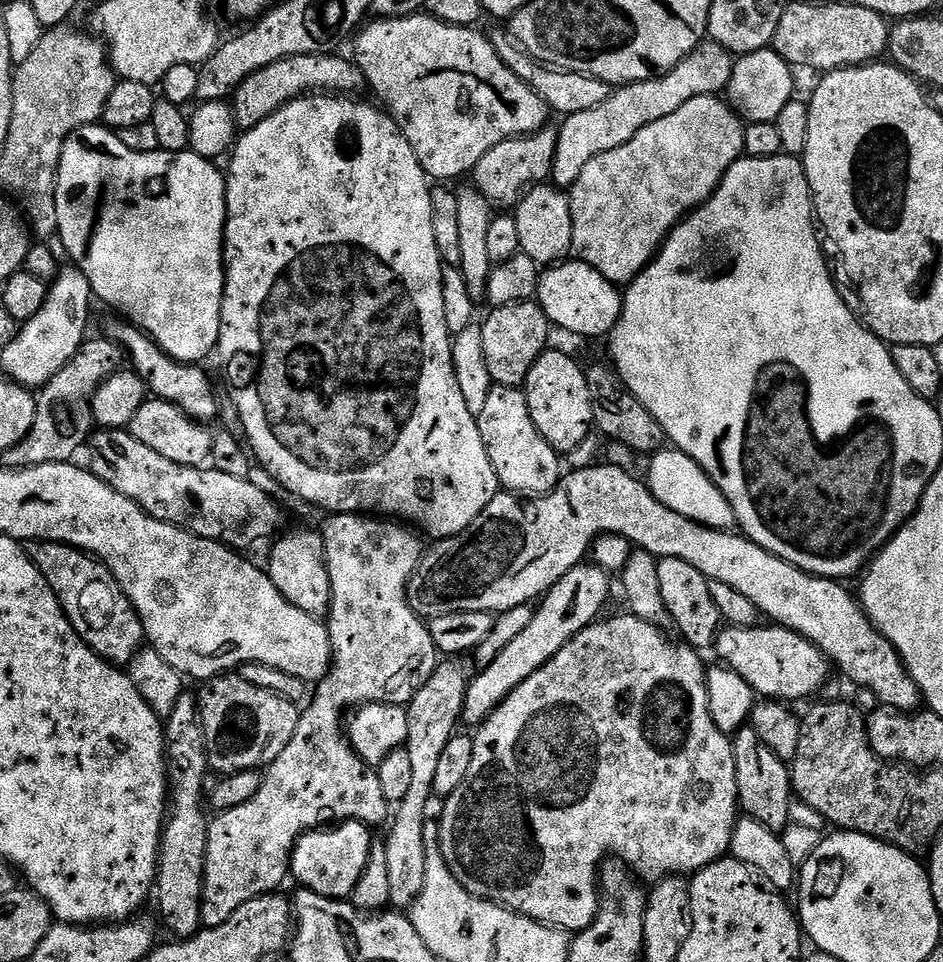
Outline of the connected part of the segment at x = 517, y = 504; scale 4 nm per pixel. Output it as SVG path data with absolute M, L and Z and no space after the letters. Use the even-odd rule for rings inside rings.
M596 464L593 468L580 468L577 472L565 471L561 475L560 483L548 493L547 496L539 498L521 498L515 492L507 490L497 491L496 496L486 506L486 510L482 510L482 514L478 514L478 518L474 518L474 522L470 522L470 526L466 526L466 530L462 530L456 536L448 536L445 540L437 540L431 546L432 549L425 551L420 557L420 564L416 567L416 573L412 575L408 581L408 604L415 609L424 607L423 615L431 618L441 616L442 614L454 614L455 612L491 612L499 614L510 610L514 606L522 606L523 604L532 604L539 601L547 592L550 591L567 574L570 570L574 570L578 565L585 563L586 557L589 555L592 543L599 536L606 534L618 534L622 538L626 538L639 551L648 552L651 556L660 560L666 558L678 558L682 562L687 562L689 566L694 566L694 570L698 570L709 580L714 582L723 582L726 586L734 586L734 590L739 590L744 597L750 598L750 602L754 602L754 606L760 611L761 617L768 616L773 625L781 628L788 628L792 632L797 632L802 638L806 638L823 654L828 657L833 665L840 667L840 672L848 680L853 680L860 688L865 688L868 692L873 692L877 696L879 703L885 708L891 708L894 712L907 712L909 714L917 711L921 707L922 697L918 686L914 682L914 678L910 678L910 674L906 670L906 666L900 660L896 648L886 639L885 636L875 628L870 622L870 618L864 613L860 607L859 599L855 595L852 596L844 589L845 585L838 580L828 580L824 576L812 576L808 572L804 572L798 566L794 566L790 562L786 562L782 558L775 556L770 550L766 550L762 546L758 546L749 540L747 536L736 530L725 530L722 528L711 528L705 524L694 522L690 518L686 518L682 514L678 514L674 510L670 510L666 506L662 506L662 502L658 502L658 498L654 498L654 494L649 490L647 483L643 479L640 480L636 476L631 476L624 468L619 468L616 464Z

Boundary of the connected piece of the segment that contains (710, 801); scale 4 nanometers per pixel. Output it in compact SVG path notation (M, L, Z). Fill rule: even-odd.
M623 614L624 616L612 616L609 620L605 618L597 619L596 623L591 624L588 628L583 628L573 640L566 642L566 646L562 646L562 650L558 650L558 654L554 654L554 658L550 658L550 662L546 662L546 666L542 666L534 674L530 674L530 678L526 678L526 682L522 682L522 686L518 686L514 691L505 698L493 712L488 715L488 719L475 729L472 741L474 742L474 759L470 761L470 770L466 773L466 779L462 781L462 786L458 786L458 790L454 790L454 794L450 794L443 801L444 809L438 815L438 823L440 826L440 853L446 862L446 866L450 868L450 874L454 874L454 878L458 878L460 885L471 894L483 900L489 900L492 904L503 904L505 908L510 908L514 912L521 912L523 916L529 916L531 920L536 920L540 924L549 924L551 928L561 928L563 932L575 934L586 930L594 922L594 918L600 912L600 889L598 887L598 877L600 874L600 865L609 858L615 858L621 864L627 864L629 869L641 881L655 882L664 880L667 876L678 876L681 874L695 874L701 868L705 868L707 864L727 857L730 852L732 835L735 832L735 826L738 821L738 809L740 808L740 799L738 798L738 774L734 770L734 750L729 733L718 730L718 726L714 722L714 718L710 714L710 702L708 701L708 673L706 664L700 661L701 653L695 648L689 648L683 642L677 642L675 639L667 640L665 629L656 628L650 622L642 622L642 618L631 614Z

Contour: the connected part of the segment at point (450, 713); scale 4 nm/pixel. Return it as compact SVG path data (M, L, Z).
M448 658L437 663L436 672L414 694L414 698L406 705L408 710L408 721L410 730L408 731L408 743L406 745L410 754L410 763L412 763L412 784L410 791L406 793L406 798L395 809L394 819L391 821L392 833L386 836L386 870L390 870L390 905L396 910L411 909L412 903L415 902L422 894L422 886L426 882L426 842L424 841L424 821L429 815L428 800L433 799L432 787L434 786L434 773L438 767L438 761L442 754L446 742L457 731L456 723L461 723L464 714L464 695L470 683L470 672L467 672L456 658Z

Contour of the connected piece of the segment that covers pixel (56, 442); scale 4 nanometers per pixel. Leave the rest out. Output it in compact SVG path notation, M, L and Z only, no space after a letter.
M107 338L92 339L85 339L84 345L78 350L78 354L74 354L74 358L70 358L70 362L66 366L62 366L62 370L58 370L58 374L54 374L54 378L50 378L50 382L46 382L43 388L39 389L36 396L34 426L30 426L30 434L26 434L26 438L22 438L22 442L18 442L18 446L14 446L10 451L3 453L3 467L33 468L43 464L67 464L75 457L72 455L79 448L81 451L85 447L88 437L94 431L94 421L92 419L94 394L103 380L121 371L123 364L120 363L125 363L126 360L124 351L114 341Z

